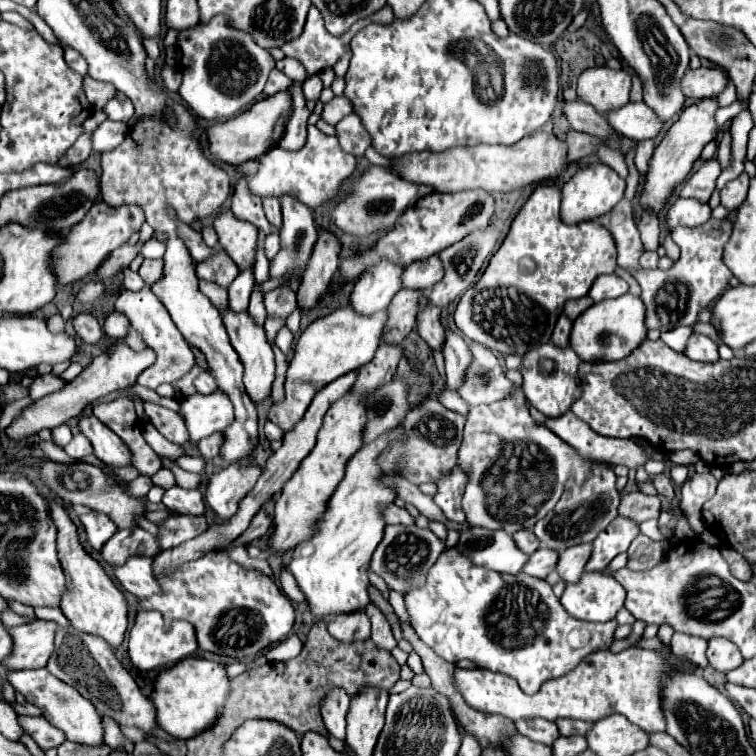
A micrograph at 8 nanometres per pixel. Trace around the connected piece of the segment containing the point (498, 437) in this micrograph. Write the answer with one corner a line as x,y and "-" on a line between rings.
508,370
506,376
516,386
514,394
488,406
470,408
458,466
470,476
462,498
466,520
472,526
514,534
522,528
532,528
534,522
554,508
570,474
574,474
576,482
584,482
590,462
584,462
570,444
562,442
546,426
534,422
528,400
522,394
522,374

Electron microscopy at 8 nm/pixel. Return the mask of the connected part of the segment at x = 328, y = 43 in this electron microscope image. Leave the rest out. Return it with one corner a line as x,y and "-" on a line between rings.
312,6
308,12
304,32
298,38
294,38
294,42
286,42
286,46
282,46
282,50
286,56
300,60
302,66
306,68
306,72
312,76
324,68
334,66
344,56
346,46
352,40
352,36
358,30
362,30
366,24
368,24
368,18
356,22
344,36
336,38
326,32
320,10
316,6

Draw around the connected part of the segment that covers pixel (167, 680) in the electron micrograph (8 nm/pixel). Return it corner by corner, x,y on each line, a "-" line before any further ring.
186,658
176,666
160,670
154,682
150,700
156,708
158,728
166,730
178,740
194,738
196,734
208,730
220,716
224,700
230,690
230,680
226,676
226,666
200,658

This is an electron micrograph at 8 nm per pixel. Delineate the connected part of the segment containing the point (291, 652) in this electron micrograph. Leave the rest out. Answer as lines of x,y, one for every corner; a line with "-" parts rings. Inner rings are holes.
294,634
294,636
288,636
286,640
282,640
280,644
272,646
268,652
266,652
266,658
270,662
282,662
282,660
288,660
288,658
294,658
298,656
302,650
302,642
300,638

